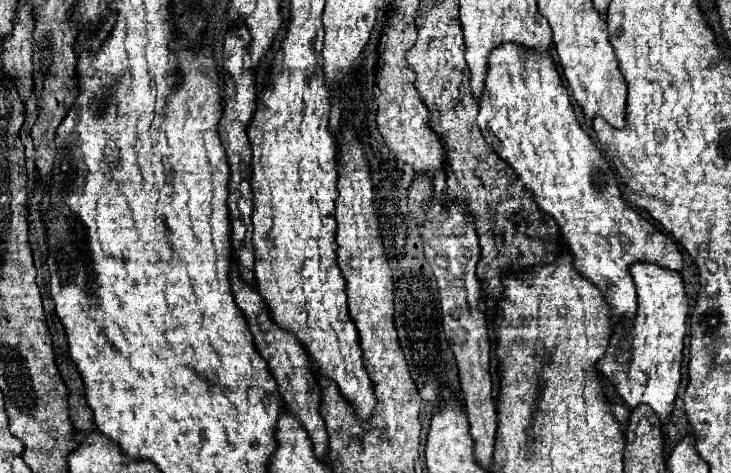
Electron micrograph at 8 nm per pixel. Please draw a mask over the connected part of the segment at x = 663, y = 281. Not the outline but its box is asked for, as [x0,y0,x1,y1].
[597,263,689,421]

